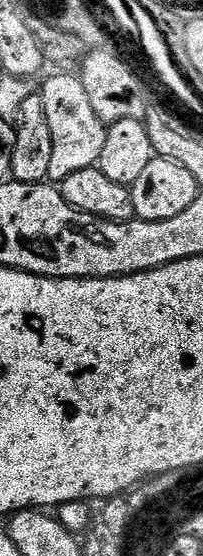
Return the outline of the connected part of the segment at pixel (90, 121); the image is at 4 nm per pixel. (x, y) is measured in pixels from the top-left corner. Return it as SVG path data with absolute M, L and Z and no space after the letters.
M53 71L39 92L43 99L43 111L47 111L47 127L51 127L51 171L49 181L60 183L75 171L94 168L103 155L103 143L107 140L106 125L95 110L80 76L73 71Z

